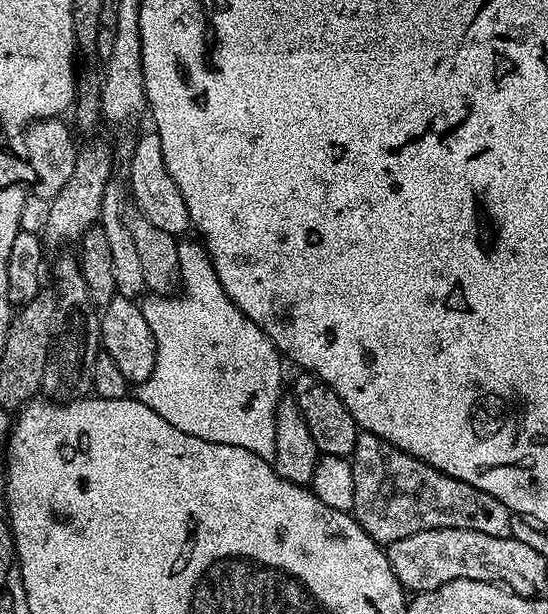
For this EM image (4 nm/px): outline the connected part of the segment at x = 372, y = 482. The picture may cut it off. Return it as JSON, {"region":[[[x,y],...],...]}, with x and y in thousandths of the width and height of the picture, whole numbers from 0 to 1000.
{"region":[[[657,705],[637,752],[644,764],[641,832],[648,847],[659,855],[659,862],[666,862],[666,868],[673,868],[673,875],[681,875],[684,884],[712,888],[754,868],[768,868],[783,862],[863,862],[870,868],[892,868],[892,875],[932,876],[936,834],[922,822],[914,822],[907,809],[878,796],[863,796],[863,790],[834,777],[819,777],[808,767],[790,764],[790,757],[739,738],[730,728],[695,712]]]}

